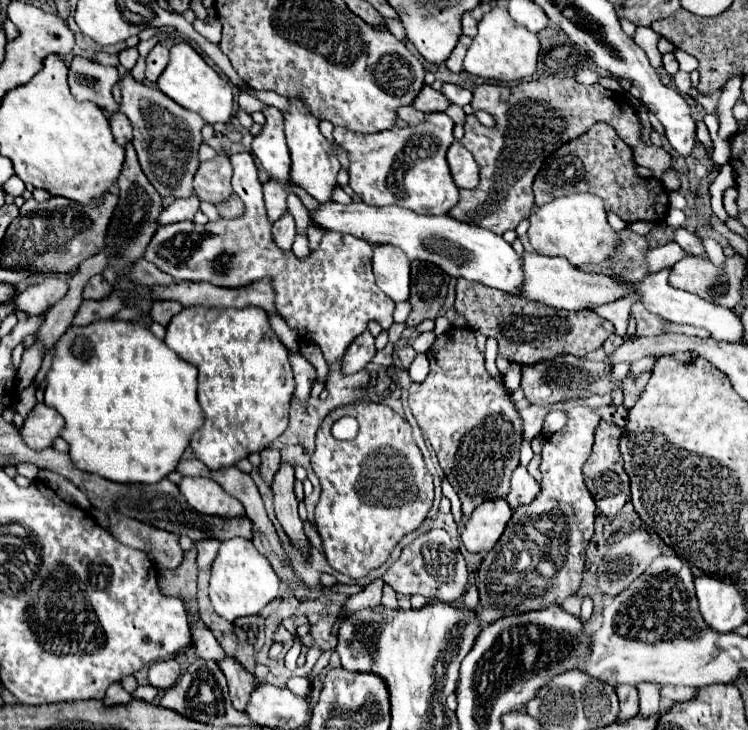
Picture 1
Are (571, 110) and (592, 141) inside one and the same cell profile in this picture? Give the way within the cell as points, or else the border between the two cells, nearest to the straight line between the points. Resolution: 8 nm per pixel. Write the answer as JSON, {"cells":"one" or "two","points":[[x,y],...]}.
{"cells":"two","points":[[553,154],[563,144],[567,144],[567,142],[585,135],[585,132],[588,132],[599,122],[613,126],[617,131],[617,136],[631,148]]}

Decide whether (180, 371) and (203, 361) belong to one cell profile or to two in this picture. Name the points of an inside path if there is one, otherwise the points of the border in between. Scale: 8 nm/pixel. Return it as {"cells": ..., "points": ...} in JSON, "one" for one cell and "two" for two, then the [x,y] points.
{"cells":"two","points":[[164,340],[165,344],[179,358],[195,366],[198,370],[197,398],[203,411],[204,422],[191,436],[189,448]]}

